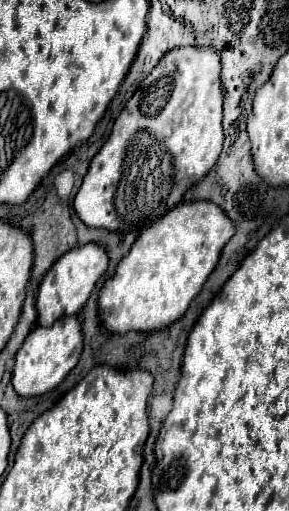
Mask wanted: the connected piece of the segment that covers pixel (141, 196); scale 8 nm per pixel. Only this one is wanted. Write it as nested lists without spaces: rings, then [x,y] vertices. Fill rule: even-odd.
[[[185,46],[169,50],[131,96],[123,112],[117,116],[111,136],[91,160],[89,172],[73,200],[79,220],[91,228],[127,232],[147,228],[167,214],[181,202],[183,194],[215,166],[223,146],[221,106],[221,58],[217,50],[211,46]]]

